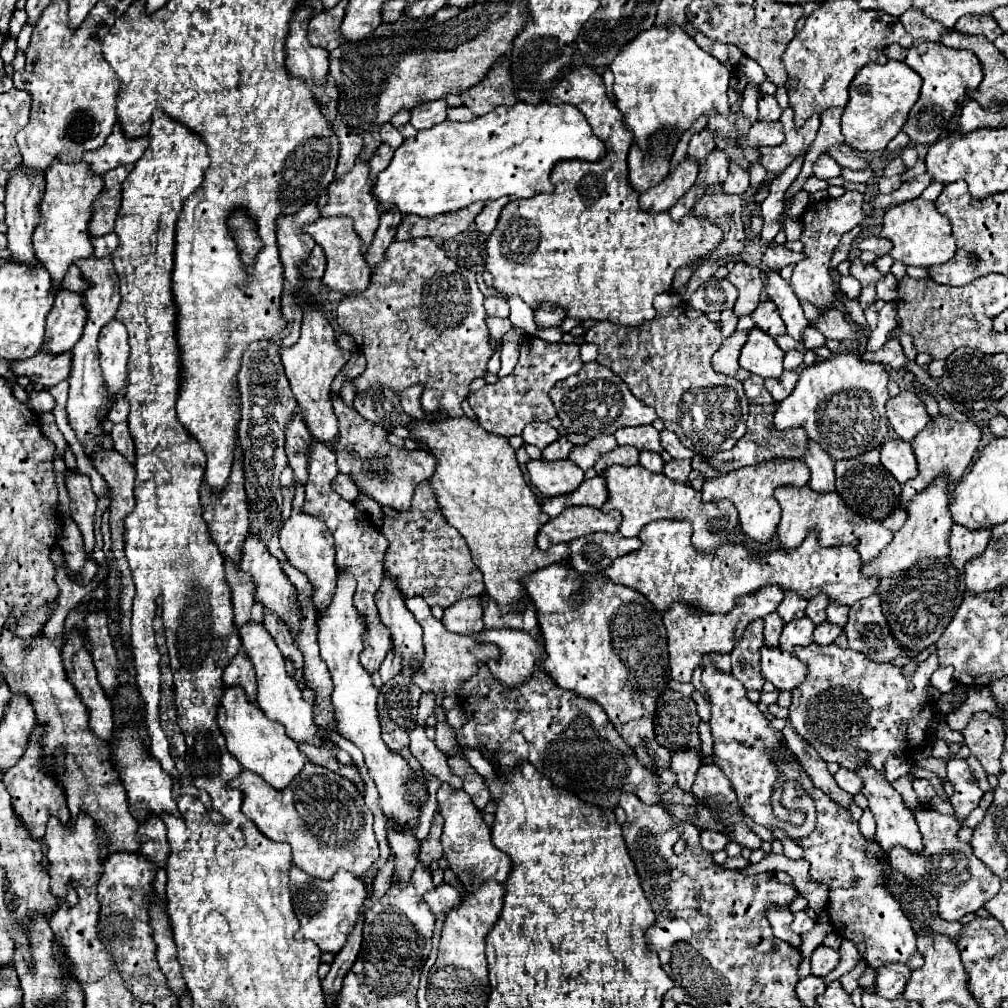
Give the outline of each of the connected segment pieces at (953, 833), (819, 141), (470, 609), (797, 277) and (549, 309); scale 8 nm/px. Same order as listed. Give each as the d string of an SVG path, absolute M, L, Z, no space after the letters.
M933 808L915 810L919 830L923 834L923 852L911 854L905 848L893 848L889 852L889 862L897 872L903 872L911 880L919 882L939 900L939 914L943 920L959 920L969 912L977 912L999 892L999 878L973 854L971 844L957 840L957 830L961 824L953 816L935 812Z
M841 108L829 110L821 114L821 128L817 132L815 142L809 146L805 158L803 158L803 168L801 174L797 176L797 180L793 180L793 184L789 186L789 190L785 192L785 202L789 202L797 192L801 192L801 184L805 184L805 180L813 174L813 164L815 160L819 160L821 156L827 156L829 148L833 144L843 144L843 134L841 134Z
M469 596L459 600L457 604L449 606L443 616L443 624L451 632L471 634L483 628L483 602L481 596Z
M845 192L841 198L827 198L821 202L811 202L801 216L801 222L803 222L801 242L805 244L803 252L807 254L807 258L795 264L793 276L791 276L791 288L801 302L805 300L813 304L819 312L825 312L837 300L837 288L829 276L829 262L831 262L835 246L839 244L839 238L845 232L849 232L853 226L863 224L865 214L861 206L863 206L863 194Z
M541 304L535 310L535 324L537 326L559 326L565 318L565 312L561 308L555 308L551 304Z

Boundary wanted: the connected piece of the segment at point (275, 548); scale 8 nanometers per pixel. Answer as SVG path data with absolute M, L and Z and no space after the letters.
M281 520L281 522L279 522L279 528L277 528L277 532L275 532L276 534L273 534L273 538L272 538L270 544L268 545L269 552L273 556L278 558L278 560L281 564L283 564L287 561L287 558L281 549L280 543L279 543L279 537L278 537L278 533L279 533L279 530L281 529L282 525L283 525L283 522Z

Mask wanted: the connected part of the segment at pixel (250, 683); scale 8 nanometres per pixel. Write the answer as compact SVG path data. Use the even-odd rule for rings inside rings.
M241 650L231 662L229 666L223 670L223 682L225 686L241 686L247 694L247 700L249 702L255 702L255 672L253 672L253 666L247 658L247 654Z

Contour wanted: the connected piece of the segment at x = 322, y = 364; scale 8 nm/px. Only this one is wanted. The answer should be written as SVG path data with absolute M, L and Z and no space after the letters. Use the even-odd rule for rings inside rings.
M295 298L303 306L303 326L301 326L301 336L295 346L291 348L281 348L281 362L287 372L287 380L291 384L291 390L299 402L299 412L301 418L305 420L311 436L315 440L321 440L321 444L329 444L333 448L333 440L337 440L337 418L331 408L331 382L339 374L339 370L347 364L351 352L341 350L335 340L335 332L331 324L327 322L323 310L315 308L309 304L305 298Z

